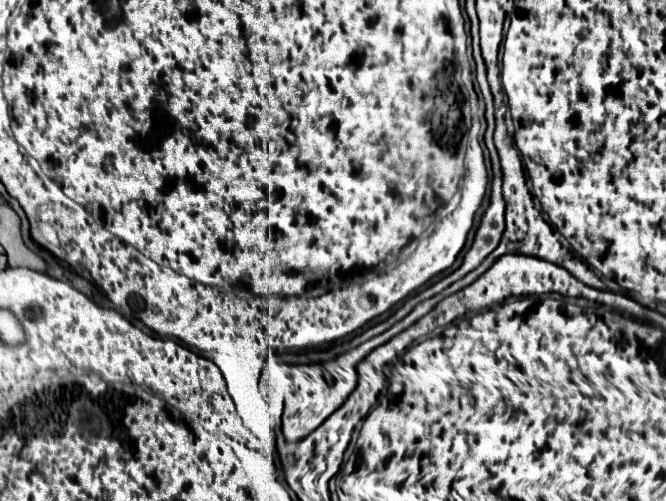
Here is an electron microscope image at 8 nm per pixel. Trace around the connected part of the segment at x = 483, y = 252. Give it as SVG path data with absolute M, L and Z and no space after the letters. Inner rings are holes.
M496 176L494 180L492 180L492 200L490 200L490 206L488 206L488 210L486 210L486 214L484 214L484 218L482 218L482 224L480 224L480 228L478 228L478 232L476 232L476 238L474 238L474 244L472 244L472 248L466 252L466 256L464 256L464 262L462 262L462 266L460 266L457 270L446 276L446 278L442 278L440 282L436 282L436 284L432 284L430 288L426 288L426 290L422 290L422 292L418 292L416 296L412 296L412 298L408 298L406 302L404 302L404 306L402 308L398 308L398 312L394 312L388 320L384 320L384 322L380 322L378 326L372 326L372 328L368 328L368 332L384 332L384 330L388 330L392 324L396 324L396 322L400 322L406 314L410 314L412 312L412 308L416 306L416 304L420 304L422 300L426 300L426 298L432 298L434 294L438 294L438 292L442 292L444 288L448 288L452 282L456 282L456 280L460 280L463 278L468 272L474 270L496 246L498 246L498 242L500 242L500 238L502 238L502 232L504 232L504 200L502 200L502 180L500 180L500 176Z

